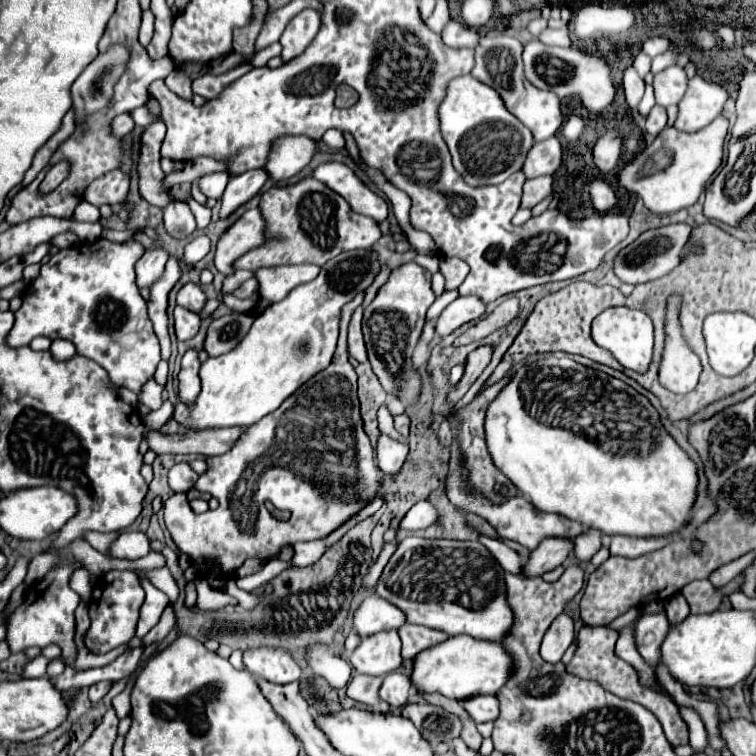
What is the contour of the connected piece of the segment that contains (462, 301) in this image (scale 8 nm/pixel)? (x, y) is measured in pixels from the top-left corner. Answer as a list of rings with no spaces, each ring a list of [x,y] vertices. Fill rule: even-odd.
[[[460,296],[452,304],[444,308],[444,312],[436,320],[436,334],[440,338],[452,334],[456,328],[460,328],[466,322],[478,320],[484,314],[486,306],[480,302],[480,298],[474,296]]]

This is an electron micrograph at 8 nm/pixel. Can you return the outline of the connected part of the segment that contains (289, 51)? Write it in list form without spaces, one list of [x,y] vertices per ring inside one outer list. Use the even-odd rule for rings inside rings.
[[[304,8],[300,14],[296,14],[290,24],[286,26],[280,44],[282,44],[282,60],[290,62],[292,58],[300,56],[306,46],[314,40],[320,28],[320,16],[312,8]]]

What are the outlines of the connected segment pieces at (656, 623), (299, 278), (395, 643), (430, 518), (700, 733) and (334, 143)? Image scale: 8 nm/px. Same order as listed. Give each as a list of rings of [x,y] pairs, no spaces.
[[[644,614],[634,622],[634,640],[638,652],[646,660],[648,666],[656,668],[662,660],[662,642],[668,634],[668,620],[666,614]]]
[[[302,264],[302,266],[276,266],[276,268],[258,268],[254,270],[256,280],[260,282],[260,296],[270,302],[280,302],[294,286],[314,280],[320,268]]]
[[[386,630],[362,638],[360,646],[352,652],[350,662],[358,674],[386,676],[400,664],[400,638],[398,630]]]
[[[418,502],[414,504],[408,514],[404,516],[404,520],[400,522],[400,528],[402,530],[422,530],[422,528],[428,528],[430,524],[434,524],[438,518],[436,510],[430,506],[430,502]]]
[[[680,708],[680,712],[682,712],[682,718],[686,720],[686,724],[688,724],[688,728],[690,728],[690,746],[692,746],[692,750],[698,754],[698,752],[702,752],[702,750],[708,746],[706,728],[704,728],[700,716],[698,716],[694,710],[690,710],[690,708]]]
[[[328,130],[322,140],[324,140],[330,148],[334,148],[334,150],[346,148],[346,140],[344,140],[344,134],[342,134],[340,130]]]

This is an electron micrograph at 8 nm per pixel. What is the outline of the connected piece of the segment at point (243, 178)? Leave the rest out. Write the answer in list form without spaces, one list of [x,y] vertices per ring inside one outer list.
[[[248,170],[240,176],[230,178],[230,182],[222,194],[220,216],[224,218],[224,216],[232,214],[238,206],[248,202],[252,196],[256,196],[266,180],[268,180],[266,170]]]

